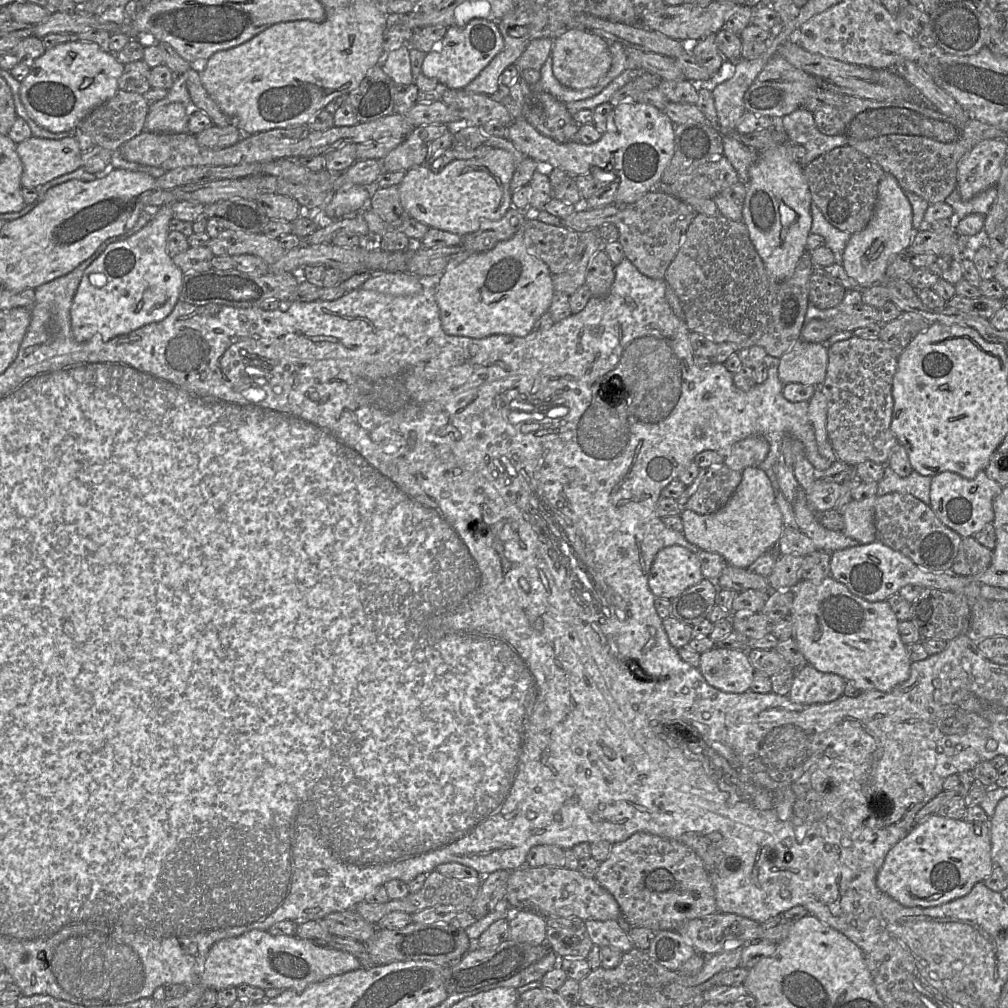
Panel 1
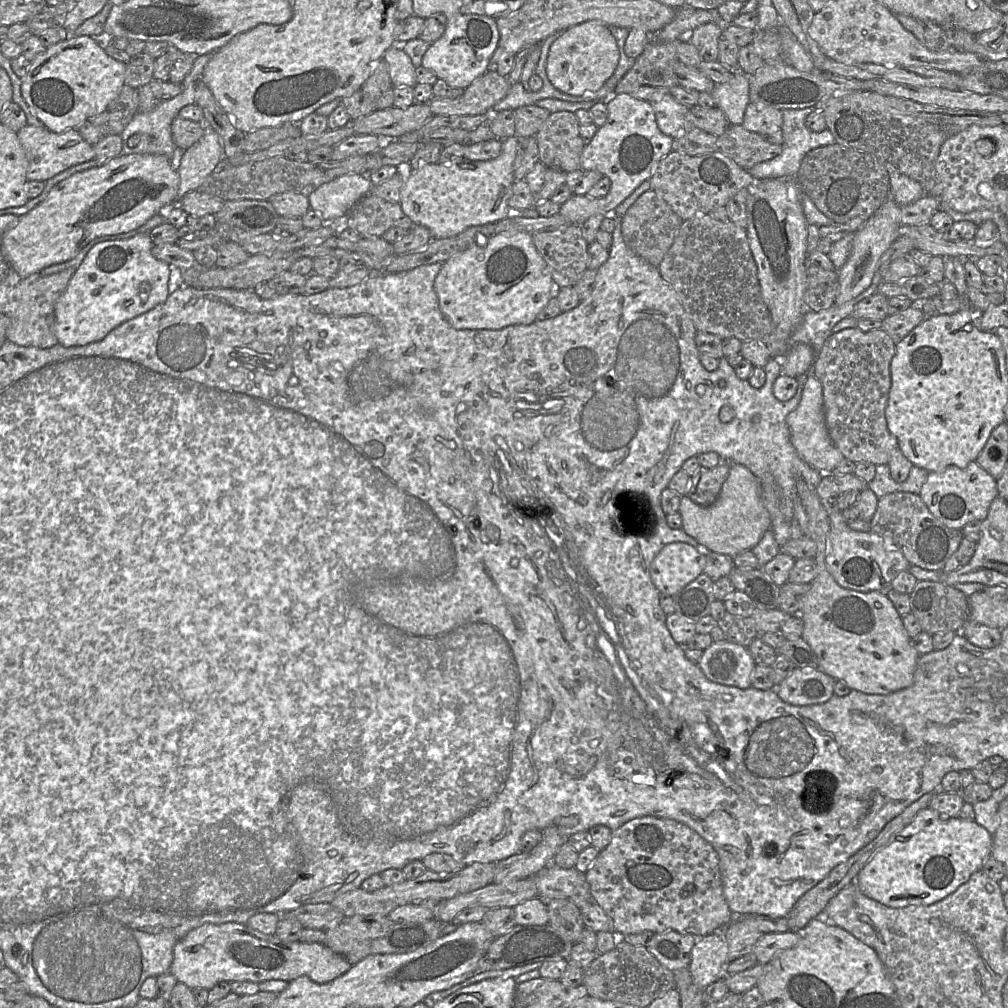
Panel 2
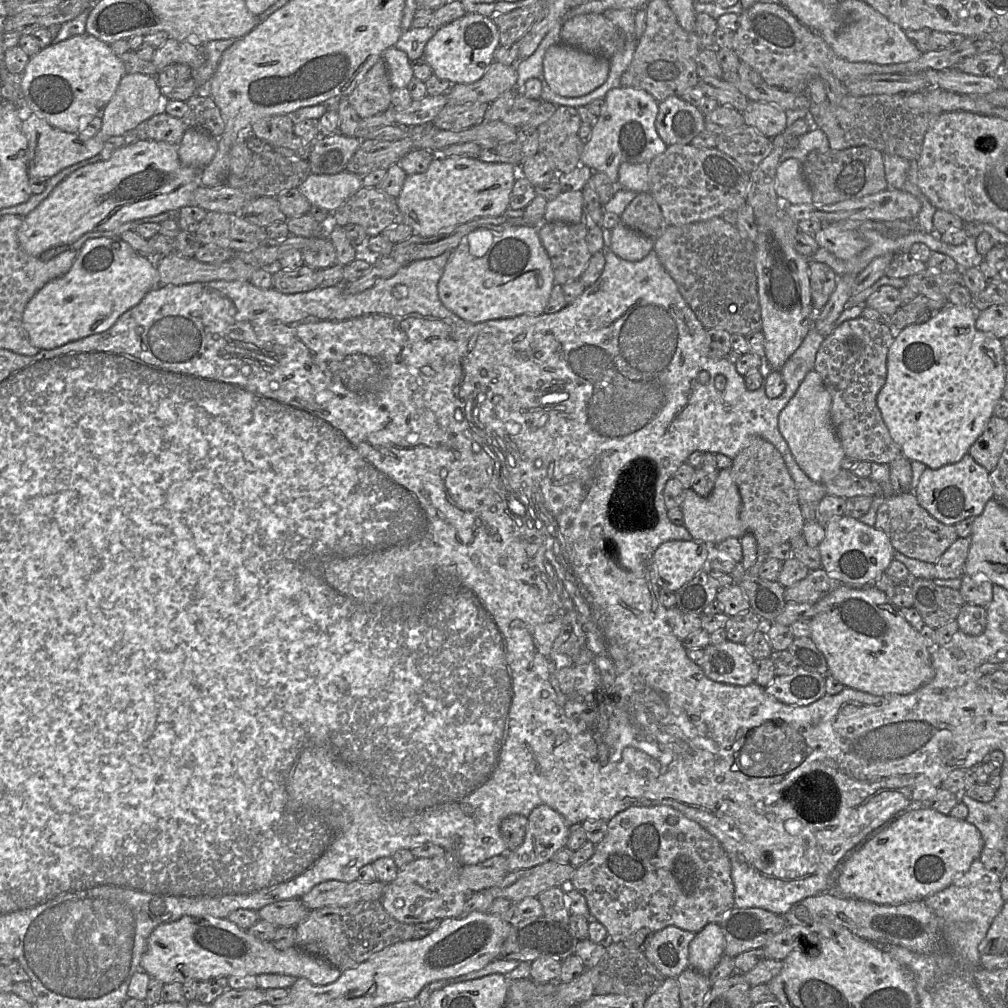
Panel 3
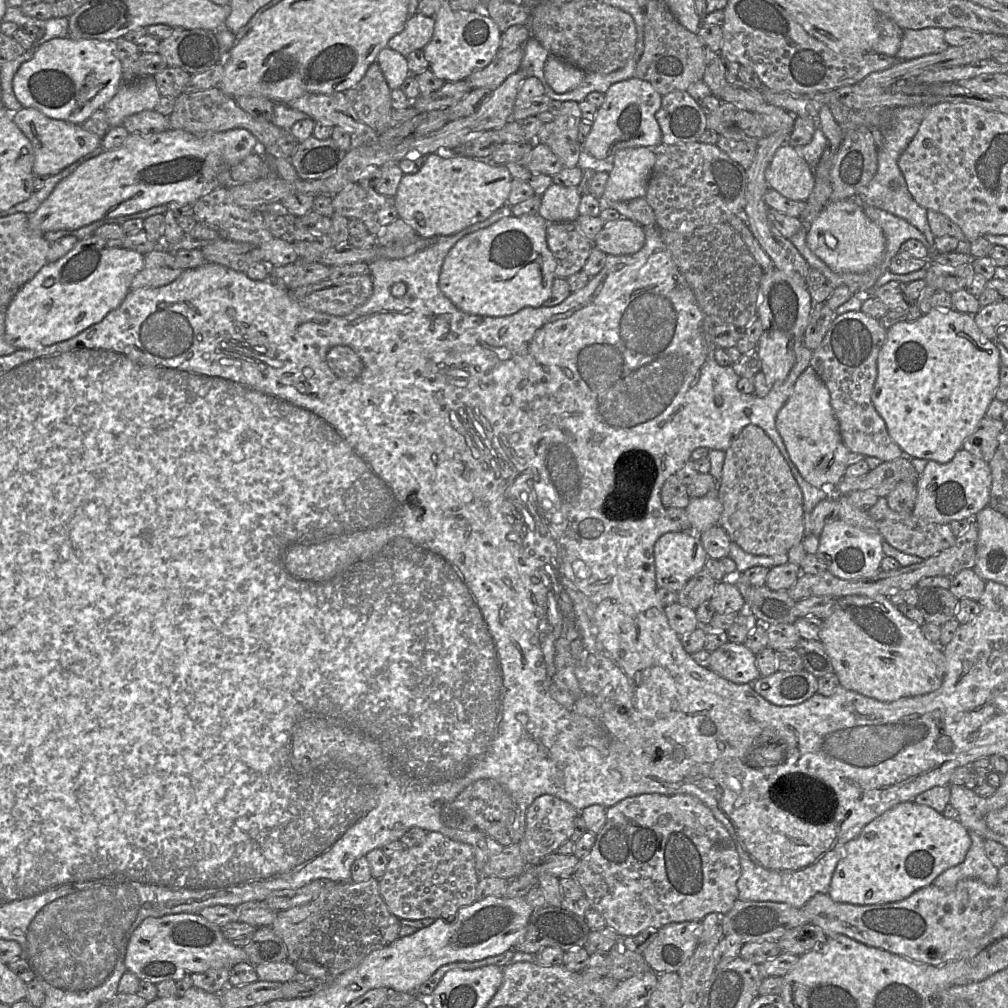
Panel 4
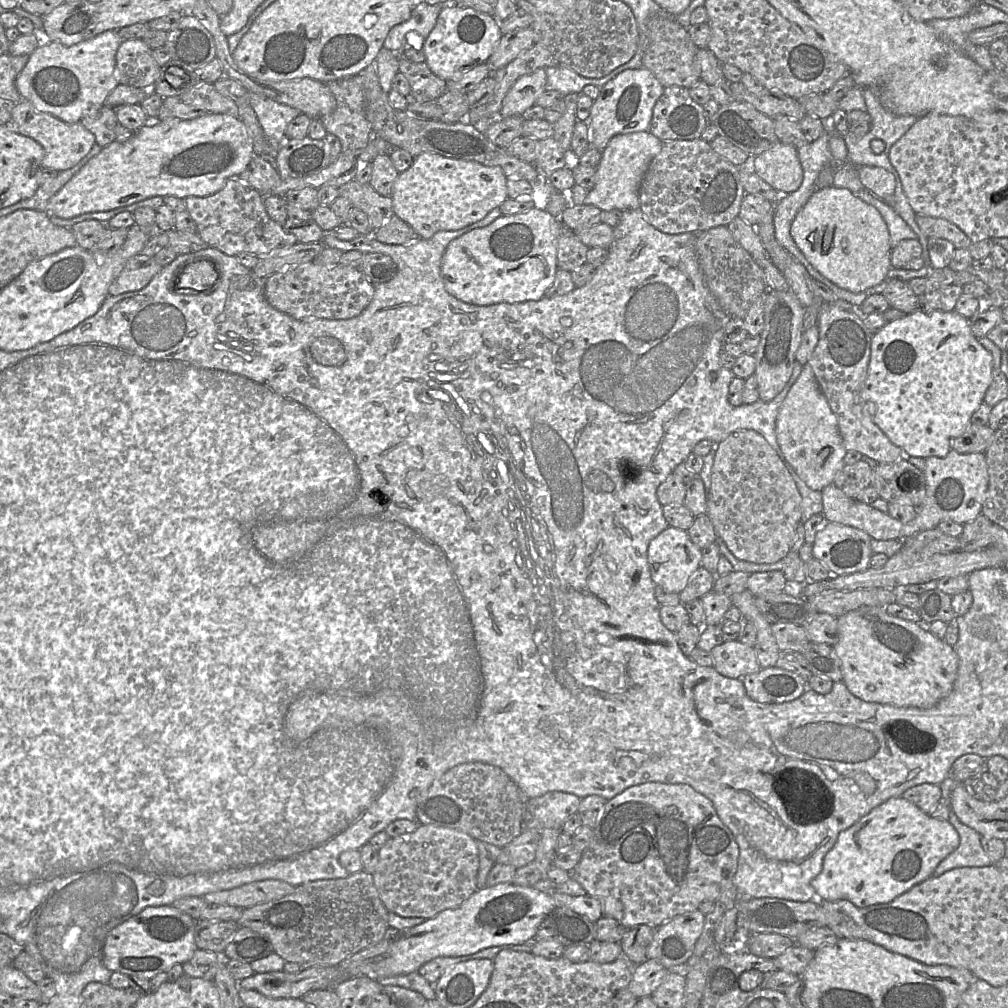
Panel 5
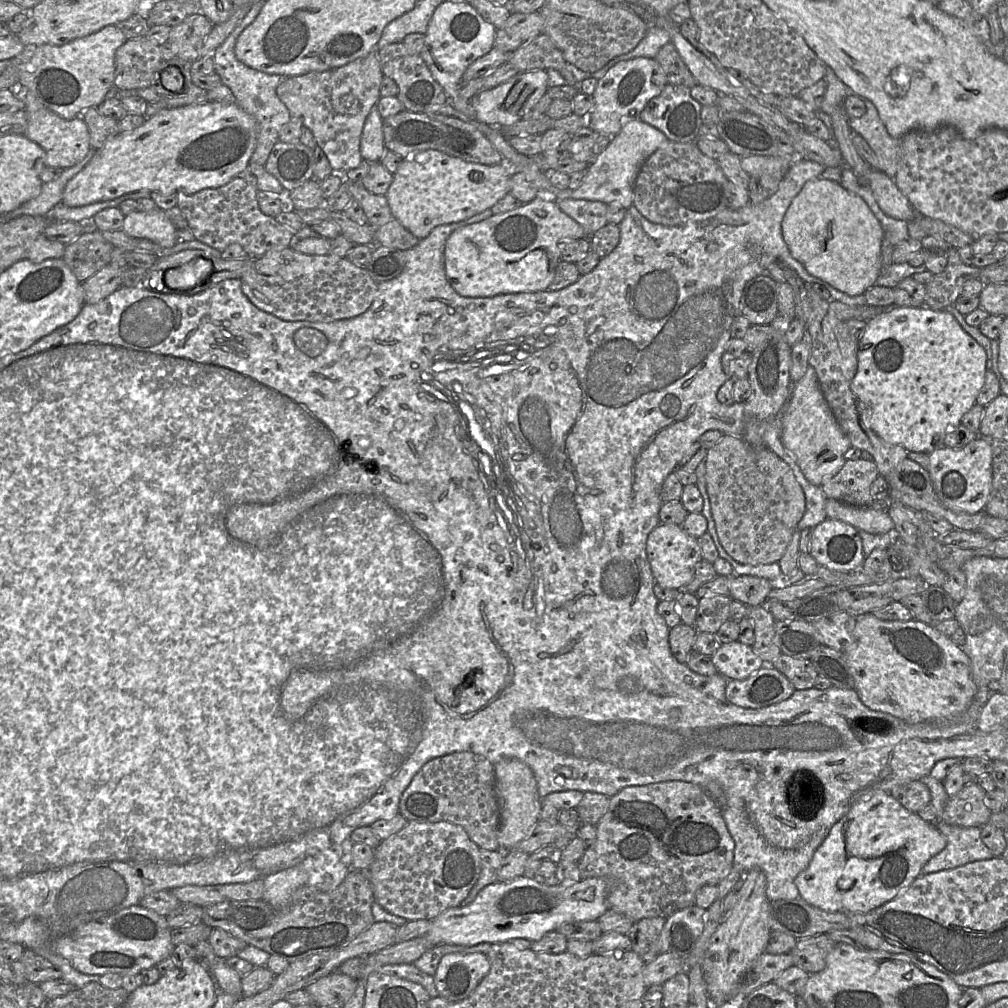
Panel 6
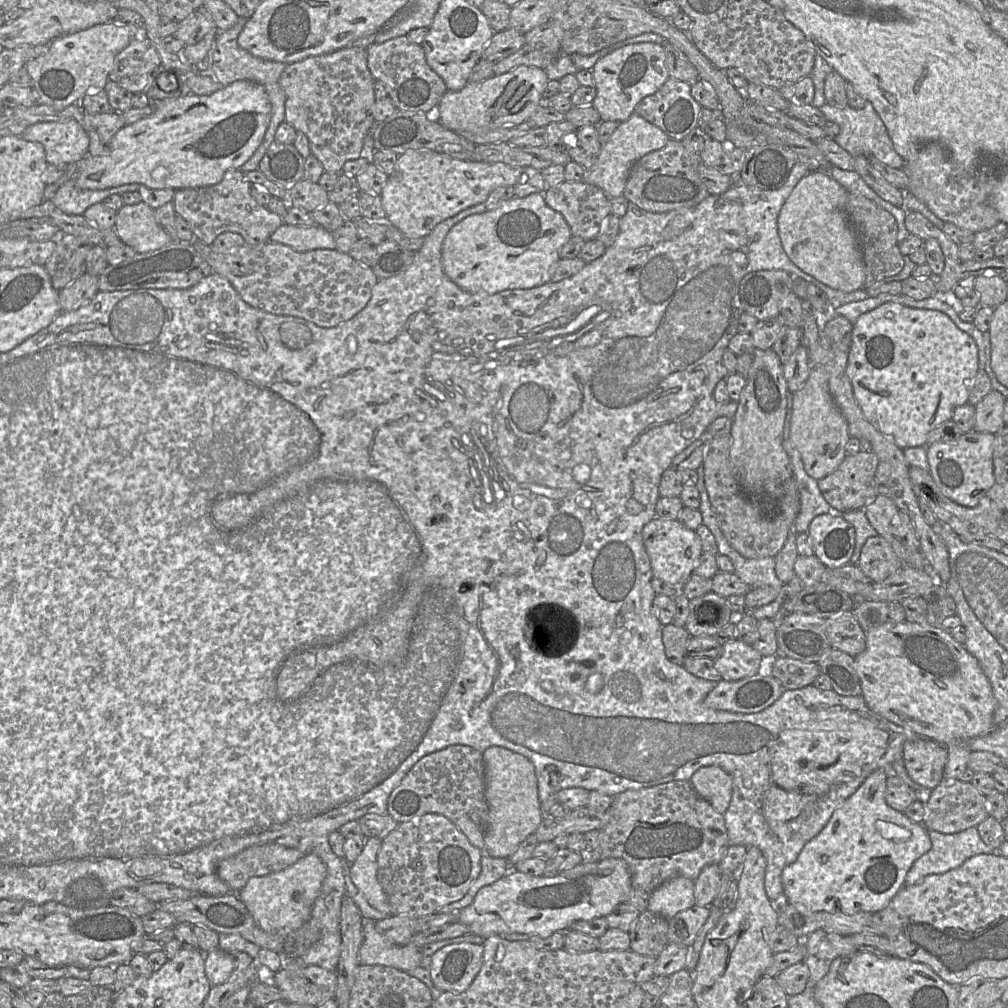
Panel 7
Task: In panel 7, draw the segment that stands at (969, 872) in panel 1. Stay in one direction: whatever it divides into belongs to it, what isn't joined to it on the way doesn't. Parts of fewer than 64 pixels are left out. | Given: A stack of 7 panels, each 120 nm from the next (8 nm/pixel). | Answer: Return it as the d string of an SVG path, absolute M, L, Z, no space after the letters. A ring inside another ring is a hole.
M886 769L873 771L859 788L833 812L824 828L802 848L797 860L781 874L783 893L788 903L802 904L809 911L829 913L878 912L904 886L905 876L921 855L931 848L927 829L891 808L885 801Z

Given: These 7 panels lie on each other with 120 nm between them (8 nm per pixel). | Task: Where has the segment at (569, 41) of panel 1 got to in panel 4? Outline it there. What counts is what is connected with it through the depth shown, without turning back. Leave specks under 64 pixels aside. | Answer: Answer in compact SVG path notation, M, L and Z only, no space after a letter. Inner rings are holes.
M549 55L544 64L544 75L550 87L563 94L575 89L585 73L554 55Z

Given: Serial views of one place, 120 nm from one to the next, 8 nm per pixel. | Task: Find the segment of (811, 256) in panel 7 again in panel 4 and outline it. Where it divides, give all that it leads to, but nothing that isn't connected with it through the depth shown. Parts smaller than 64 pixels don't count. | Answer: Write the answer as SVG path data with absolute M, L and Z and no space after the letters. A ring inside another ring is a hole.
M847 199L827 203L812 221L806 244L833 272L861 273L880 262L886 239L881 228L867 217L863 205L856 199Z

